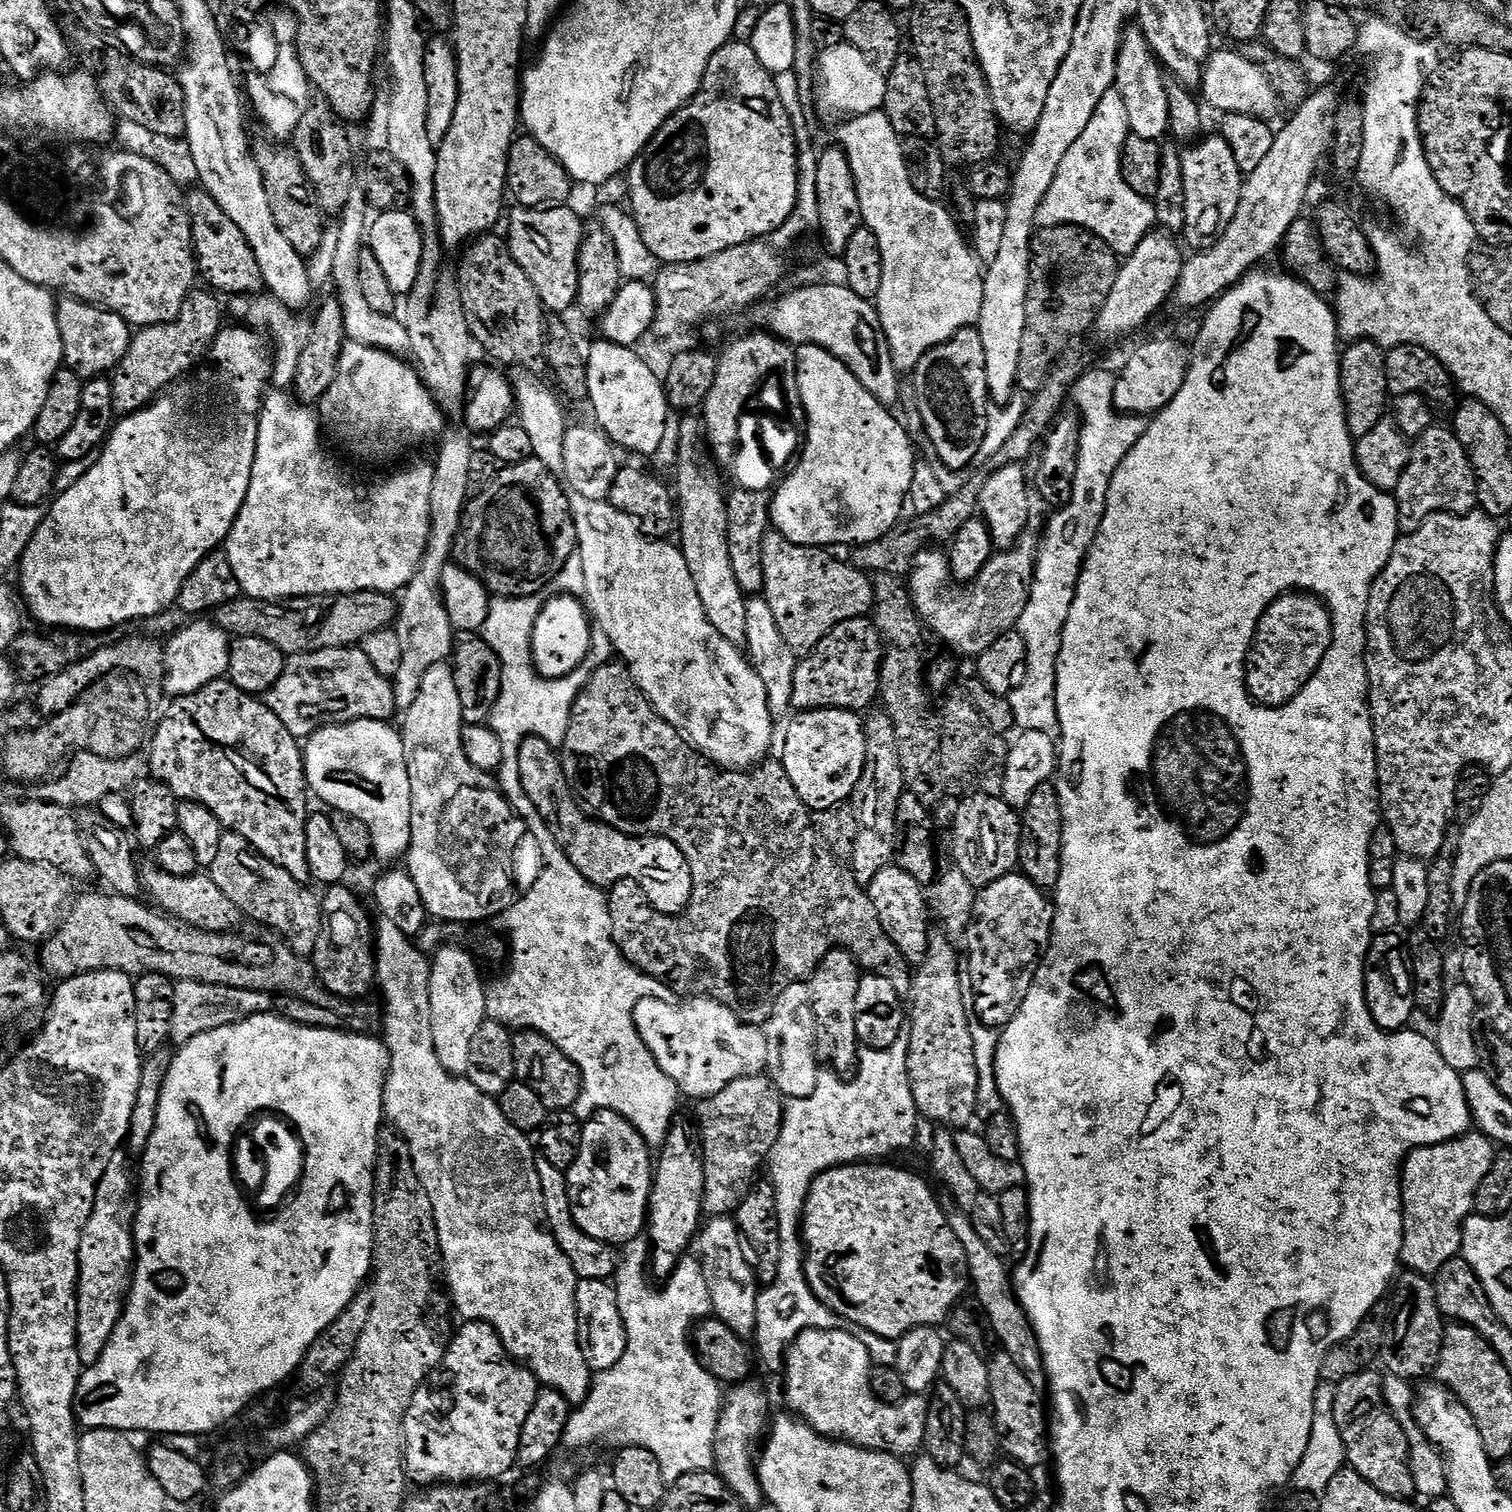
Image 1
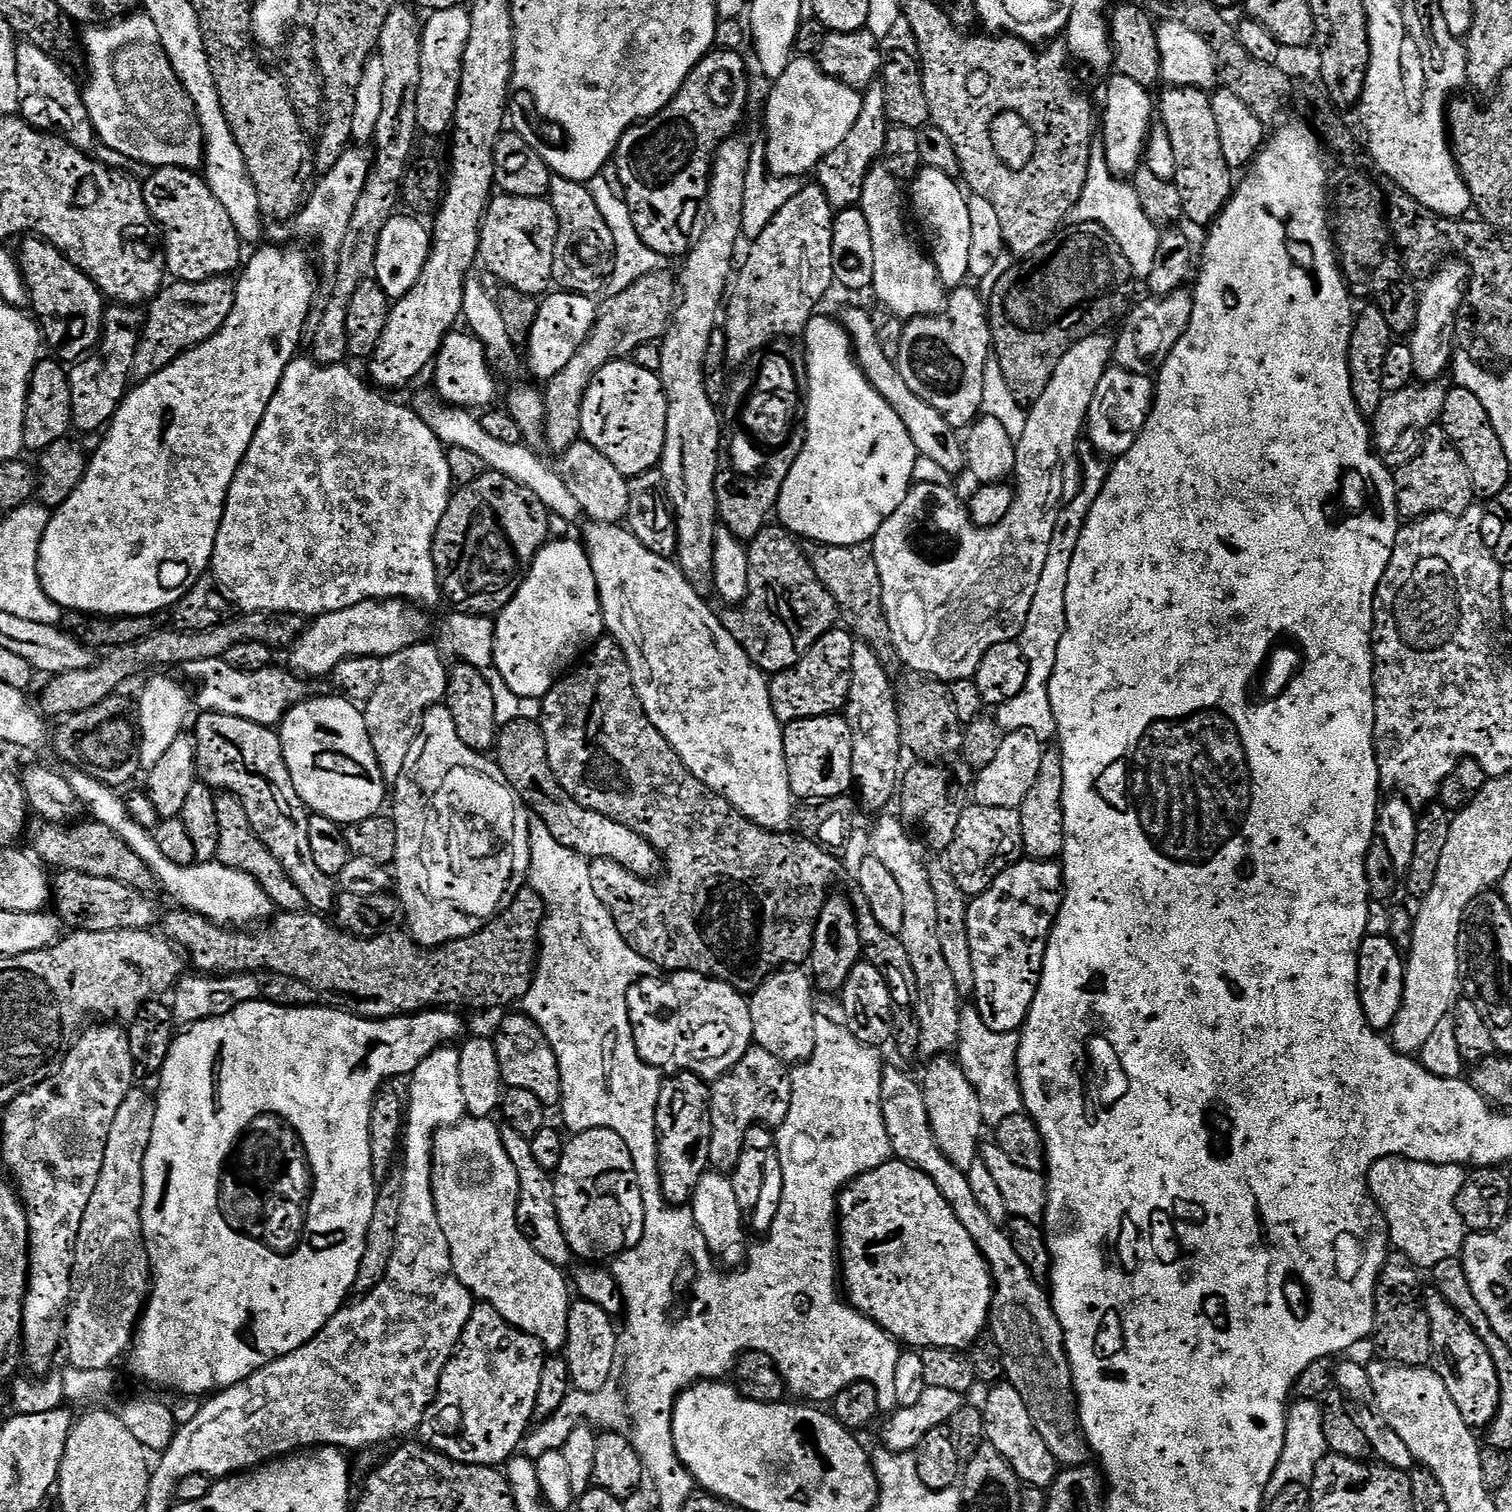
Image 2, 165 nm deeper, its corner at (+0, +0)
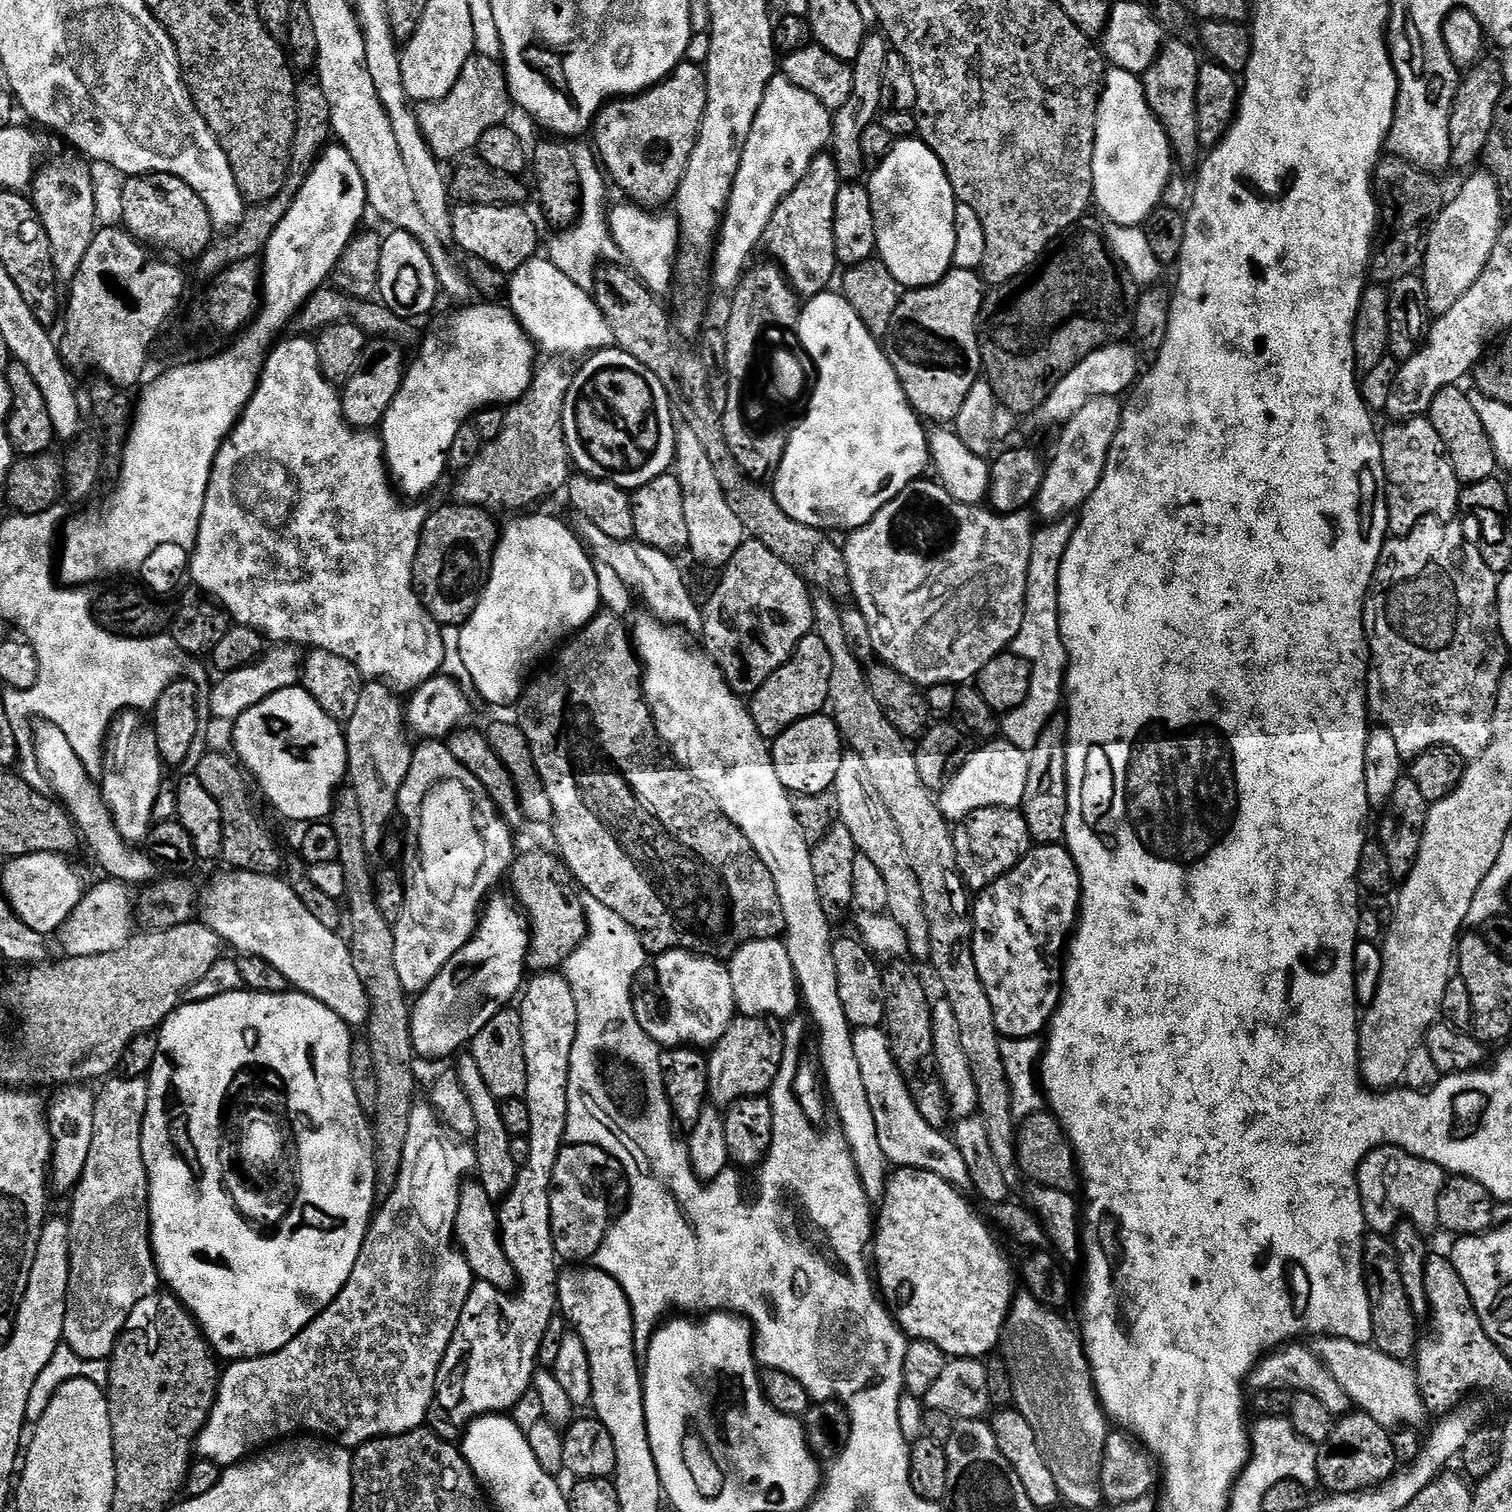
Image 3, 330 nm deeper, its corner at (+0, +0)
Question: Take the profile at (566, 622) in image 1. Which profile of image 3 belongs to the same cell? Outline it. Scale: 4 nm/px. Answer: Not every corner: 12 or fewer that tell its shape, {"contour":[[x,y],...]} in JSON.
{"contour":[[524,514],[499,533],[459,629],[481,698],[528,671],[602,608],[581,537]]}

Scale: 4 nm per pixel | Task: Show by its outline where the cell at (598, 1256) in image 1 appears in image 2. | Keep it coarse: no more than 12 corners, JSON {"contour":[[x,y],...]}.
{"contour":[[500,1137],[520,1183],[521,1232],[561,1270],[574,1257],[562,1234],[553,1177],[529,1137]]}

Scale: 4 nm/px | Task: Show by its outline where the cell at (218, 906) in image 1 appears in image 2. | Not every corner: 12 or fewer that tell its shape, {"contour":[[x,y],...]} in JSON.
{"contour":[[41,823],[31,851],[56,870],[143,893],[150,869],[104,824]]}

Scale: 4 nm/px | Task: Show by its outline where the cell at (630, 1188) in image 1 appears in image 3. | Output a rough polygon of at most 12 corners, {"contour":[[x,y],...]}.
{"contour":[[593,1144],[561,1147],[553,1166],[553,1246],[588,1262],[608,1233]]}

